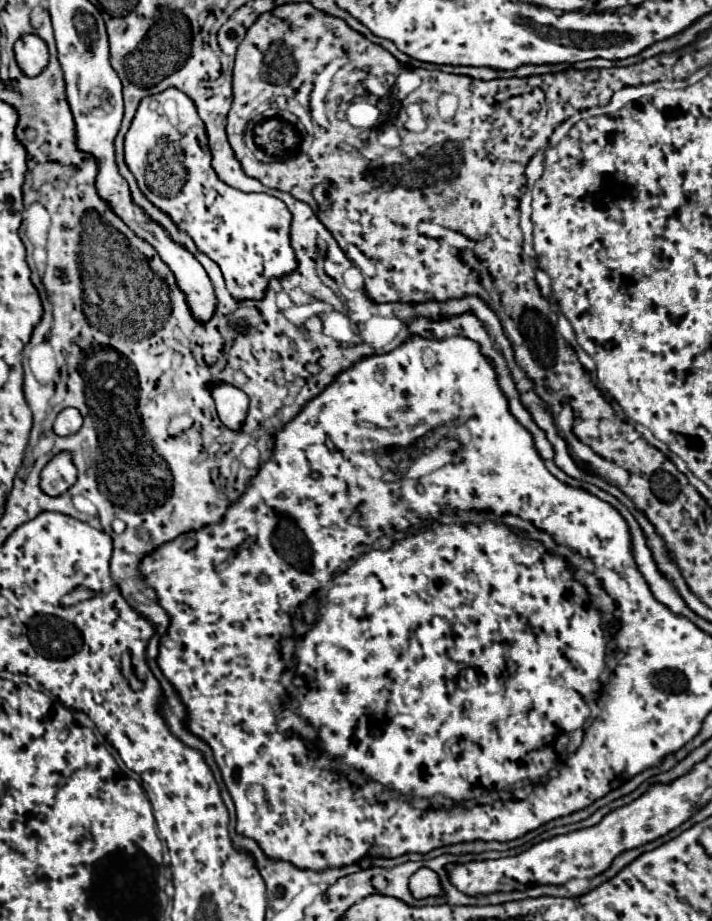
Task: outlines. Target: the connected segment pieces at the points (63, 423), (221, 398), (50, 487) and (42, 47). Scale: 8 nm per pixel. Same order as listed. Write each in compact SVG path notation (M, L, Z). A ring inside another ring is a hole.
M68 407L57 415L53 424L54 432L59 436L68 436L76 433L83 424L83 417L73 407Z
M216 385L212 389L212 397L216 401L218 417L230 429L238 429L248 411L248 397L240 395L240 389L232 385Z
M60 451L50 459L50 463L40 473L40 487L46 495L58 497L66 493L78 479L78 469L74 467L72 455L68 451Z
M32 33L22 35L14 43L14 53L20 69L28 77L38 75L48 65L48 47L38 35L32 35Z

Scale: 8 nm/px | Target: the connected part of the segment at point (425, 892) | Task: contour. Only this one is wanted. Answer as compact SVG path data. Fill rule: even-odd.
M418 869L410 877L410 893L414 895L414 899L442 895L442 885L438 883L438 875L434 875L434 871L430 869Z

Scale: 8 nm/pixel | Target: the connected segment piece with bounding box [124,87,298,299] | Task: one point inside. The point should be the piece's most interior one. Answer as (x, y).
(248, 235)

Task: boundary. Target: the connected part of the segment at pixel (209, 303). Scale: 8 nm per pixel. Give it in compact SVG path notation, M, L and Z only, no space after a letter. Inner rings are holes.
M172 241L172 245L162 243L156 247L156 251L160 253L162 261L172 269L172 273L176 275L178 287L184 291L186 301L192 309L192 315L198 321L208 321L214 313L216 297L214 297L214 289L212 289L212 283L210 283L204 267L180 243L174 243L174 241Z

